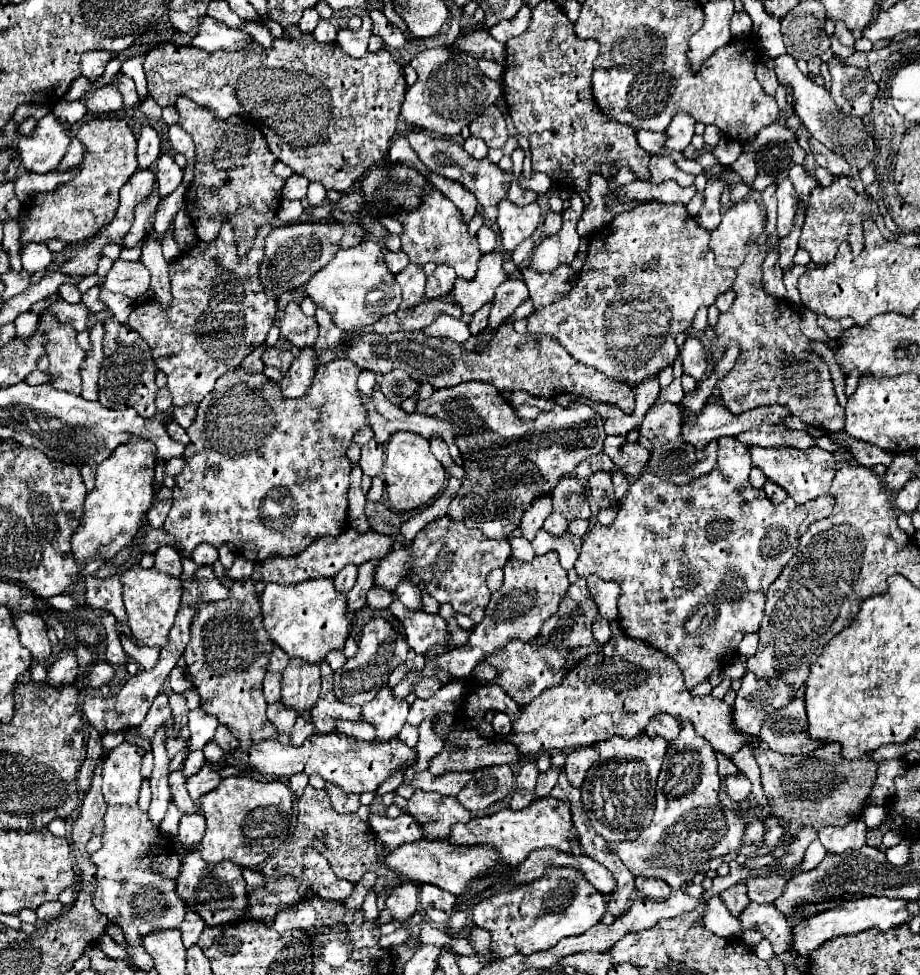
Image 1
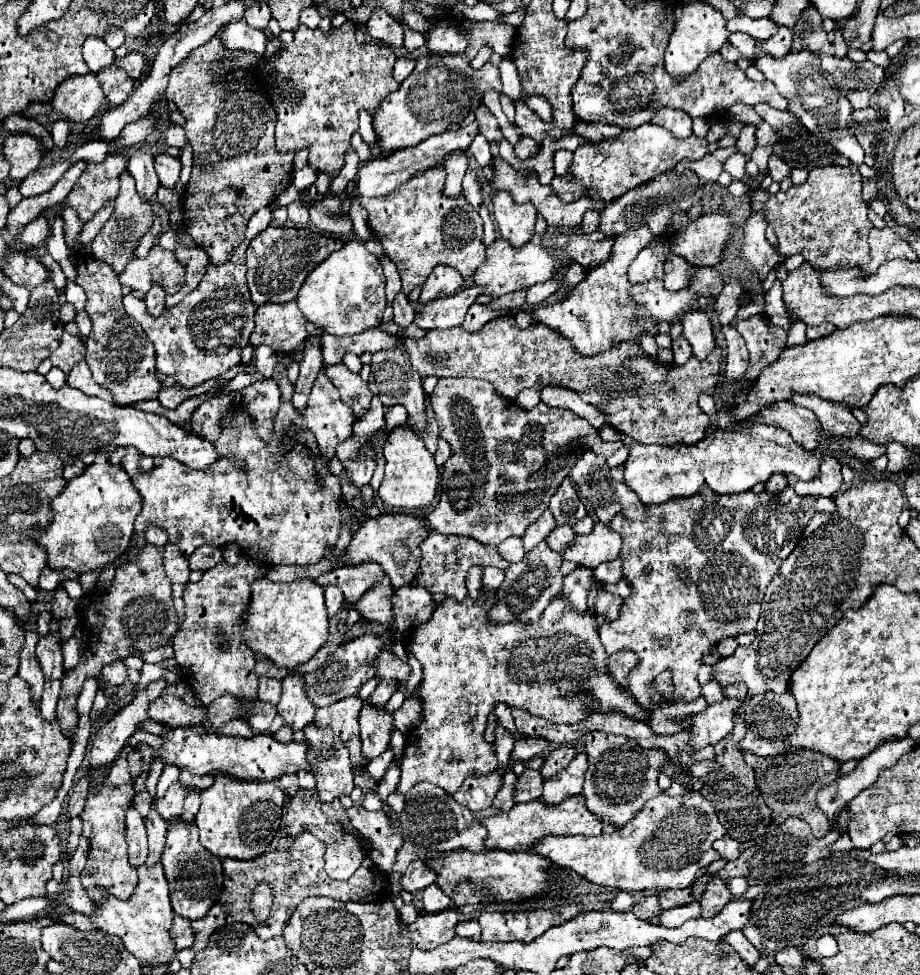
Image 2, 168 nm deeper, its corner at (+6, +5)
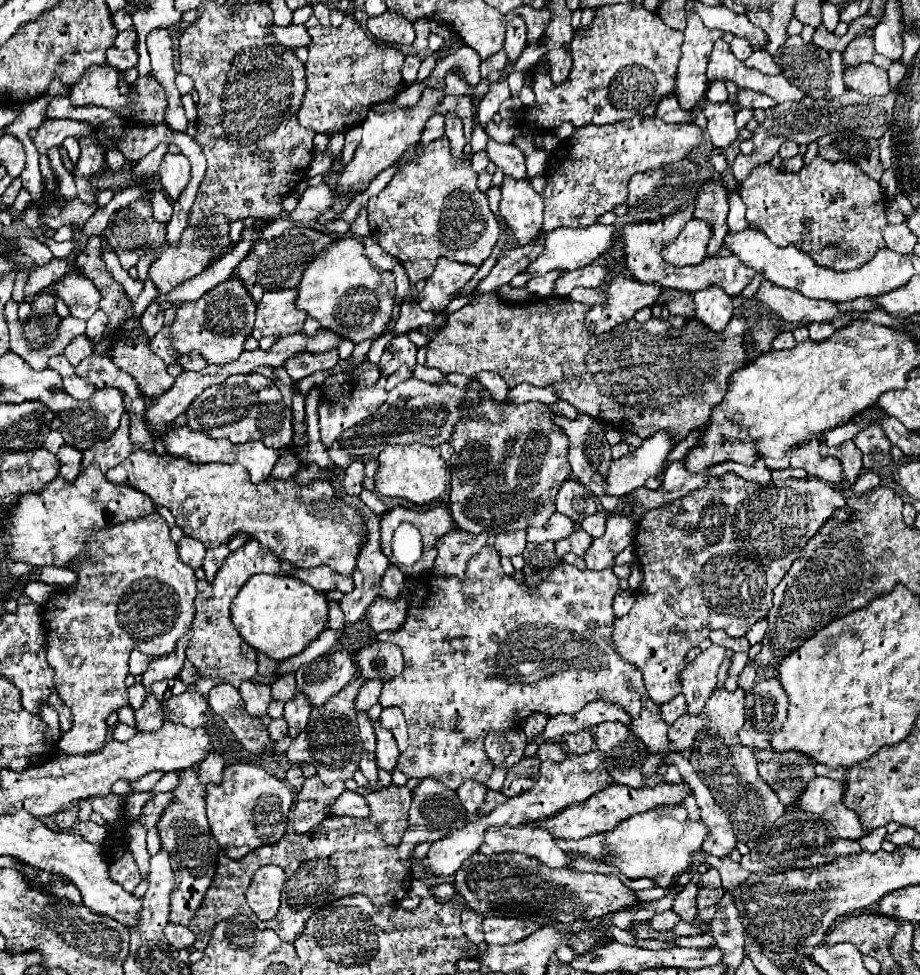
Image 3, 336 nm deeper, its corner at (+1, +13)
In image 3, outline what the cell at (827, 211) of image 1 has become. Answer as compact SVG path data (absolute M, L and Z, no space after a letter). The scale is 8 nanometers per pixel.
M817 155L799 173L785 173L767 163L741 183L739 195L747 207L749 225L759 227L775 245L795 245L821 267L859 269L885 247L883 189L851 161L827 161Z

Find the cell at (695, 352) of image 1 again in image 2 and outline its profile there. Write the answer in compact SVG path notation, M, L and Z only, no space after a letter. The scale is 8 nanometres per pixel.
M692 309L680 321L684 327L682 335L690 343L694 355L698 359L706 359L710 355L710 351L716 347L714 337L712 337L712 325L710 325L706 311Z

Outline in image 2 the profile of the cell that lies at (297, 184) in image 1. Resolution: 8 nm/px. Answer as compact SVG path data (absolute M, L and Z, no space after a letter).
M306 165L304 169L294 171L294 175L292 175L292 185L294 185L298 191L304 191L304 189L308 189L310 185L314 185L316 177L318 177L316 169L312 169L312 167Z

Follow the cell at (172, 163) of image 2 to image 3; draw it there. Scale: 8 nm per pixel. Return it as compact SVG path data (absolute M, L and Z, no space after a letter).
M167 153L161 161L161 185L171 201L179 199L191 177L191 165L185 155Z

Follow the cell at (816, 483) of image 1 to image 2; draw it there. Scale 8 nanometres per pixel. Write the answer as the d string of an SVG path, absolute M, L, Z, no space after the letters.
M824 455L820 461L820 471L810 481L800 481L792 475L786 475L788 487L796 491L796 495L814 495L814 497L832 497L836 491L840 491L842 475L840 475L840 463L838 459Z

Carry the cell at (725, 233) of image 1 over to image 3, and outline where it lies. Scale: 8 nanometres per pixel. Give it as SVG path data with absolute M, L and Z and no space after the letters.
M691 219L679 233L679 237L661 251L661 255L667 263L675 267L699 265L705 259L707 251L705 247L709 237L711 237L711 227L701 219Z

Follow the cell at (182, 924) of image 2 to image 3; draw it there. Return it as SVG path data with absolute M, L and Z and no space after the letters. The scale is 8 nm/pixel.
M169 923L165 927L165 939L175 949L189 949L195 943L195 935L193 935L191 929L187 929L187 927L173 927L173 923Z

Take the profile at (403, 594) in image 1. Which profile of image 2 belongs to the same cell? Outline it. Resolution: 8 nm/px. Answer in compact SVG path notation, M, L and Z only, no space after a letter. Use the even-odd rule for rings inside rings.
M378 515L374 519L366 519L358 531L352 535L350 545L342 551L342 555L336 555L336 547L326 547L324 557L330 559L332 565L356 565L362 561L376 561L382 565L382 569L386 571L386 575L390 578L391 584L395 590L406 587L412 583L418 565L420 565L420 549L418 545L422 543L424 535L428 535L428 527L422 519L412 517L412 515ZM394 543L406 543L410 549L410 557L408 563L398 566L394 563Z

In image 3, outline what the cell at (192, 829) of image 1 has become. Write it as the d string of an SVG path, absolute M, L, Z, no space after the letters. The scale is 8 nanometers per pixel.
M211 751L207 755L205 761L201 761L201 771L199 771L199 779L201 783L221 783L223 777L223 769L225 769L225 759L221 753Z

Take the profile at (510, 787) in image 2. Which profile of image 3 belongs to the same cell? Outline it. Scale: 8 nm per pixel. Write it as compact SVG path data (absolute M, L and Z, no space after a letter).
M487 791L487 795L485 795L485 803L481 805L479 815L487 815L489 811L493 811L497 805L501 805L501 803L505 803L505 801L507 801L507 797L501 795L499 791Z

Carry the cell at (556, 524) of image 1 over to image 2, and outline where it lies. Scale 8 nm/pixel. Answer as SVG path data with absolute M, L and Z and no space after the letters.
M556 525L556 527L550 531L546 543L548 543L554 551L560 553L560 551L574 539L574 535L576 535L576 533L572 531L570 525Z

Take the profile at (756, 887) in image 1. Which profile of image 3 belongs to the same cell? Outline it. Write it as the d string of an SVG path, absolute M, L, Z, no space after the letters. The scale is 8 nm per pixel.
M708 856L705 863L719 871L722 886L728 892L743 884L750 875L739 863L732 861L729 857L719 859L714 856Z

